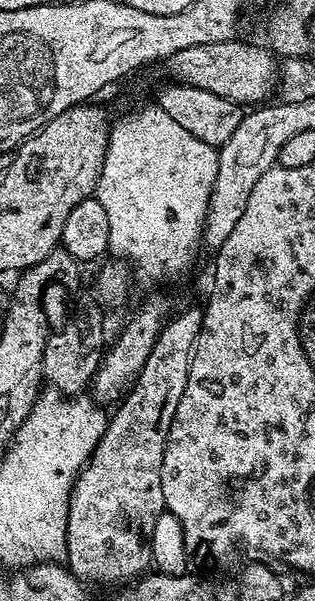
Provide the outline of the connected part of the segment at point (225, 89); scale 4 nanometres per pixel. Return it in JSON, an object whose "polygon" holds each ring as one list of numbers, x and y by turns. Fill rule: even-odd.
{"polygon":[[233,40,222,44,198,44,198,48,182,48,182,52,174,52,166,60,169,79,186,86,206,88,206,92,214,92,214,96,222,96,226,100,236,102,241,108,252,108,263,103,268,93,273,93,278,82,278,62,271,49,263,45,255,46,252,42,240,42]]}

